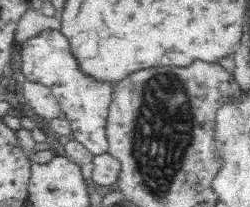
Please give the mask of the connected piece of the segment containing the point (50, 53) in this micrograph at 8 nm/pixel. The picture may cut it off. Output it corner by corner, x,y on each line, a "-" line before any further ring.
47,31
21,44
21,76
45,85
57,99
66,113
73,139
84,145
93,155
103,155
109,151
107,138
107,119
113,100
115,82
99,80
82,69
82,63
74,55
71,41
61,32

